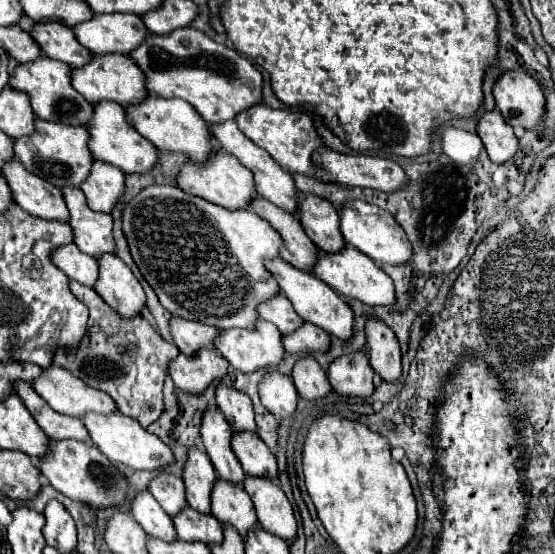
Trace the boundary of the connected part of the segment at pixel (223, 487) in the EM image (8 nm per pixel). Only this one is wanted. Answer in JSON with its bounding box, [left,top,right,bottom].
[211,478,259,538]

